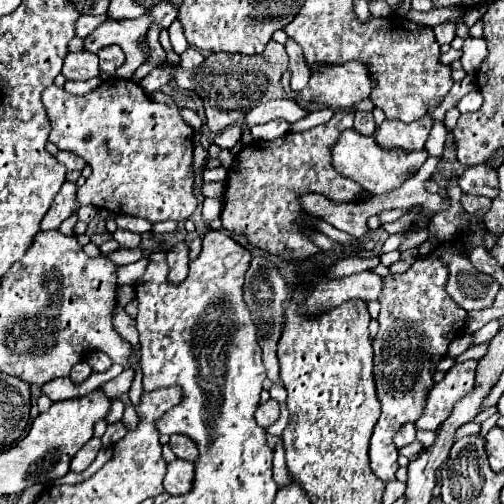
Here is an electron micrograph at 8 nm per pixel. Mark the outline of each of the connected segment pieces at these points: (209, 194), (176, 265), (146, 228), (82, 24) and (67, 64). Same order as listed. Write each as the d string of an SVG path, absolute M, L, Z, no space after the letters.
M209 182L209 184L201 184L201 194L205 198L223 198L223 192L227 190L225 182Z
M185 242L175 244L169 252L167 252L167 266L169 266L169 274L167 280L171 284L181 284L187 278L189 272L189 246Z
M118 214L116 216L115 222L118 227L124 228L137 234L150 232L152 228L152 224L148 220L124 214Z
M81 14L81 18L77 20L77 36L87 38L105 20L107 20L107 14L103 14L103 16L85 16L85 14Z
M87 50L77 54L67 54L63 62L63 76L67 80L89 80L99 74L99 58Z

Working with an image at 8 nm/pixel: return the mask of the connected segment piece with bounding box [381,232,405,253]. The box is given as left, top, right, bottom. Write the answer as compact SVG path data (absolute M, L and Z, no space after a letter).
M398 232L390 235L382 246L382 253L397 250L405 238L405 234Z

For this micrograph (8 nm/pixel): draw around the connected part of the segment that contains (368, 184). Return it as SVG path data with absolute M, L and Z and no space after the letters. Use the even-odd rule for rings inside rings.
M347 130L333 146L331 156L333 156L333 168L339 174L355 180L367 192L383 194L391 192L393 188L399 188L411 174L415 174L419 166L423 166L423 162L427 160L429 152L427 150L403 152L403 148L379 148L373 136L361 136L355 130Z

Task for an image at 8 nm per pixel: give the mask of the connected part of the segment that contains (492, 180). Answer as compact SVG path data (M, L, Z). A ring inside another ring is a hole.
M479 164L479 166L471 166L459 178L459 186L465 194L479 194L479 196L495 198L499 194L499 176L495 168Z

